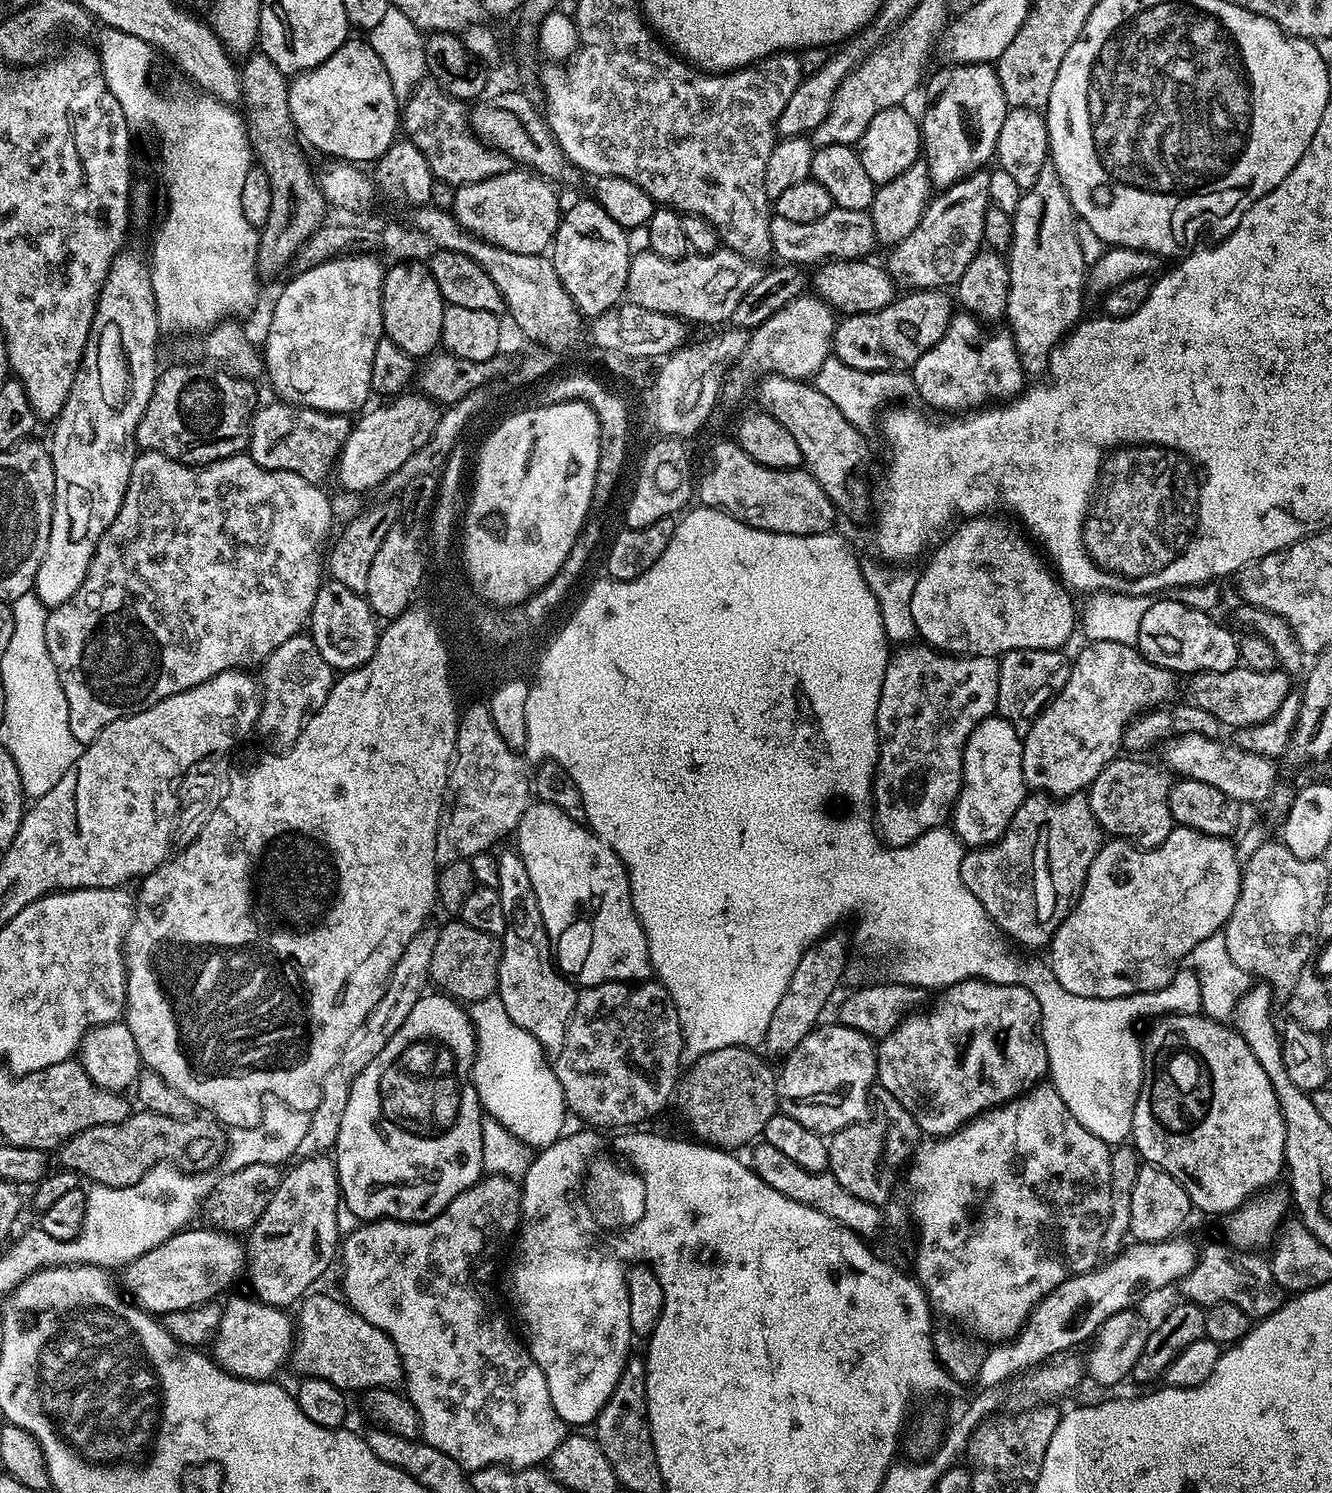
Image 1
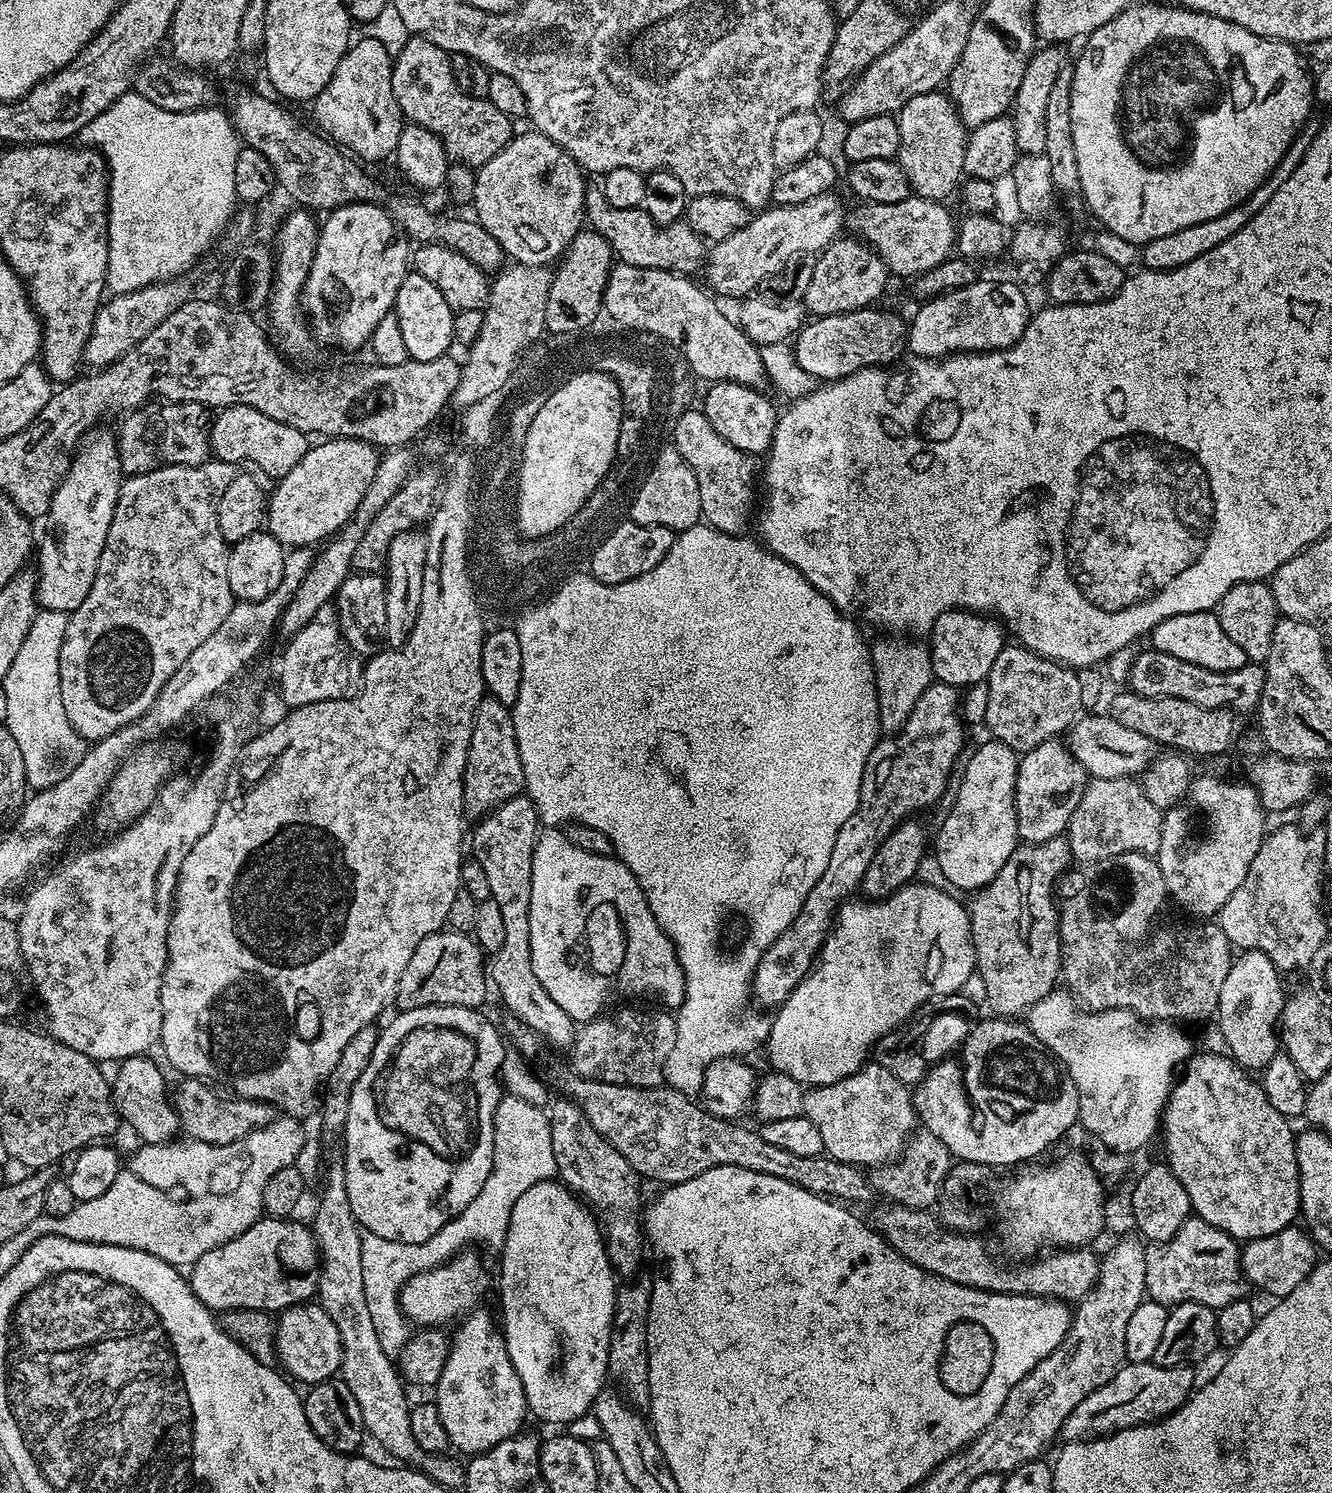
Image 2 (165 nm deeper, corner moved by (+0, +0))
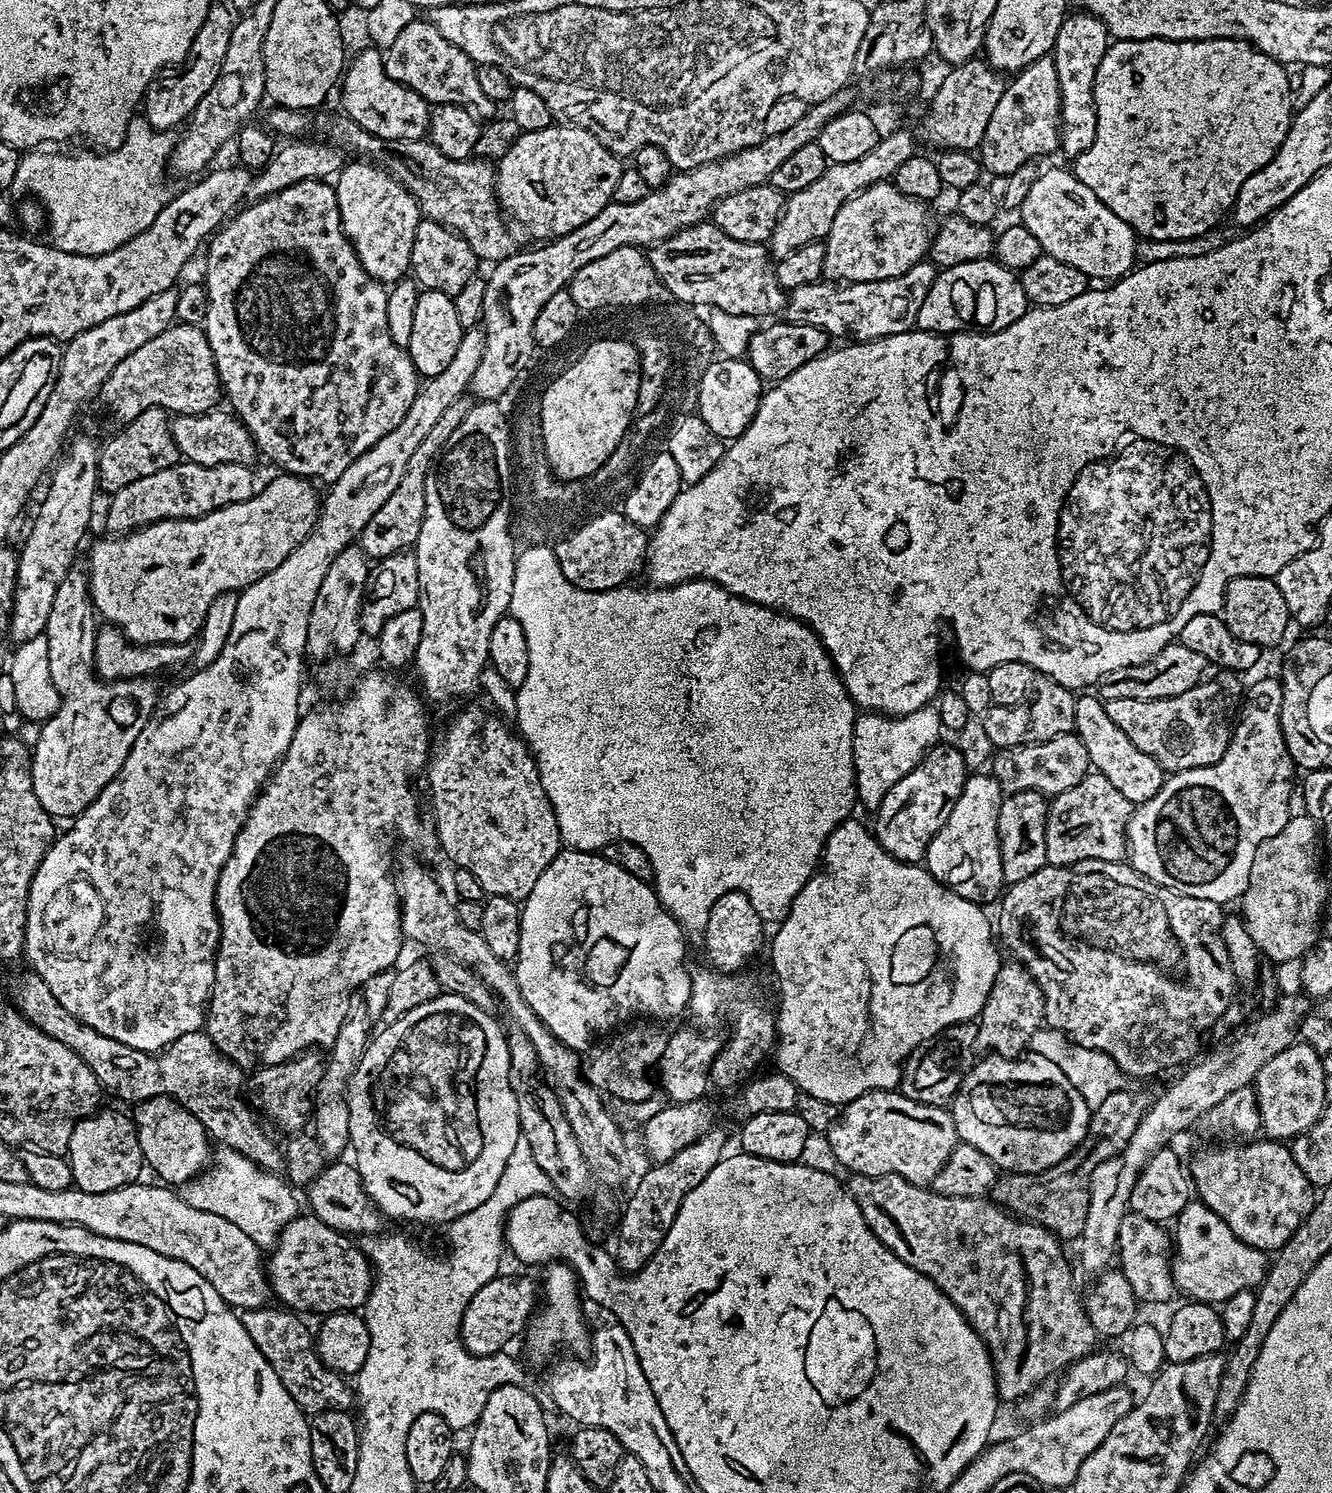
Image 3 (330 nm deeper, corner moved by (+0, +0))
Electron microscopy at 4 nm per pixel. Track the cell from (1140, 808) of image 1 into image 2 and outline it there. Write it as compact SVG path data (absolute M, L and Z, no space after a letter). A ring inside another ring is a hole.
M1119 776L1118 778L1102 778L1101 780L1092 778L1085 783L1084 793L1082 798L1078 802L1078 806L1074 810L1074 814L1070 818L1068 823L1068 830L1066 833L1066 839L1068 842L1068 848L1072 852L1073 861L1079 862L1079 860L1092 860L1088 862L1099 862L1102 860L1110 860L1112 856L1118 854L1126 854L1127 852L1142 852L1145 854L1159 853L1160 843L1162 842L1162 826L1164 825L1164 817L1162 810L1158 806L1154 806L1154 802L1150 802L1150 798L1146 798L1141 781L1131 776Z

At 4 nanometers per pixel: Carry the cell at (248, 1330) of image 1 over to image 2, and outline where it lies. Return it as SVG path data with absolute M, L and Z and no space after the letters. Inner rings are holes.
M316 1302L285 1308L279 1313L276 1325L276 1354L279 1367L293 1381L301 1380L304 1386L333 1379L342 1362L342 1338L338 1326L334 1326L334 1318L330 1318L330 1314Z

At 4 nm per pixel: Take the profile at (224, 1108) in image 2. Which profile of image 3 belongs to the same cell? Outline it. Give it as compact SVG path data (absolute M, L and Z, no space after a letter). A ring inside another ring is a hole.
M309 1050L300 1053L294 1060L287 1060L285 1064L257 1067L246 1080L248 1103L257 1113L262 1114L265 1121L273 1120L287 1134L305 1131L314 1112L314 1097L324 1073L324 1061L325 1057L319 1051Z

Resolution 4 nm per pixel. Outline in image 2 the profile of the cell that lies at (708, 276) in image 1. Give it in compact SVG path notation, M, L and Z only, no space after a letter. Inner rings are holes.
M831 191L818 194L818 198L810 198L810 202L776 204L757 211L751 222L742 226L742 230L734 230L730 238L711 245L702 272L702 276L708 279L707 287L720 298L743 298L755 293L771 275L782 271L795 255L803 252L816 254L827 248L841 235L848 213L836 195L835 191Z

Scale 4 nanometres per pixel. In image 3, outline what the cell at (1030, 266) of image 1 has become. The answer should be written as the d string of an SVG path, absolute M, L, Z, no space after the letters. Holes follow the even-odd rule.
M1083 10L1073 11L1065 16L1058 30L1058 38L1051 50L1054 68L1058 70L1058 90L1060 91L1060 146L1059 151L1065 152L1069 158L1081 156L1094 142L1096 133L1096 107L1094 106L1094 78L1098 74L1098 66L1102 66L1102 58L1106 54L1110 37L1108 28L1097 16L1091 16Z

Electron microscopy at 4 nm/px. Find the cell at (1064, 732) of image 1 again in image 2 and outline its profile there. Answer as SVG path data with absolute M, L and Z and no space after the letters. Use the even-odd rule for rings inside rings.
M1063 739L1047 740L1023 753L1016 765L1016 835L1023 843L1041 844L1063 837L1084 793L1086 773Z

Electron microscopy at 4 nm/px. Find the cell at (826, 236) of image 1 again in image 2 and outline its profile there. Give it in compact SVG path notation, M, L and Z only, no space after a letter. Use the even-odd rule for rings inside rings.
M915 194L902 202L870 204L860 202L847 213L845 229L869 247L873 247L889 273L906 280L915 279L951 257L955 249L958 226L941 201L928 200Z

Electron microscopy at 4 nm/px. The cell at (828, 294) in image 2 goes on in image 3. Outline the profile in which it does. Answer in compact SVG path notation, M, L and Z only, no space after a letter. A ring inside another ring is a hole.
M881 182L870 186L865 192L859 192L850 198L838 210L834 226L830 226L828 235L823 241L825 264L823 275L833 282L874 282L906 274L910 266L921 263L929 255L929 245L933 241L934 223L928 213L929 205L922 200L915 200L896 189L895 183Z

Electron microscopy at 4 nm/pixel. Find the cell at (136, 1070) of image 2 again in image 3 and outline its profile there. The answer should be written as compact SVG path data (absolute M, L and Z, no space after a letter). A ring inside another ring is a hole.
M155 1096L135 1105L134 1119L138 1146L142 1146L144 1163L153 1168L168 1186L184 1186L197 1179L210 1163L210 1137L202 1122L170 1096Z

